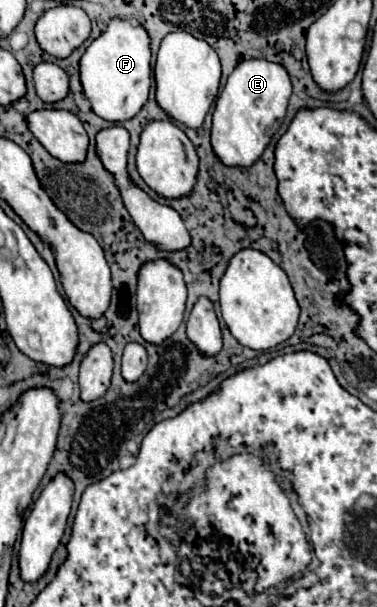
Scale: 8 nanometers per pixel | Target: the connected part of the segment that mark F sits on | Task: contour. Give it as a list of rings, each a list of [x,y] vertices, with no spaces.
[[[112,17],[108,27],[88,45],[80,59],[80,83],[92,111],[110,123],[122,123],[138,115],[148,101],[152,85],[150,59],[150,35],[144,25],[124,17]]]

